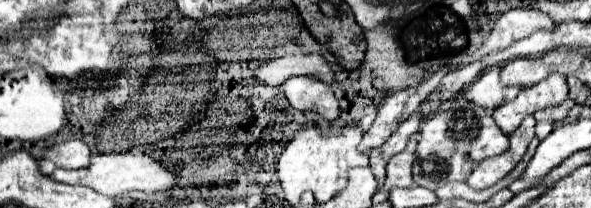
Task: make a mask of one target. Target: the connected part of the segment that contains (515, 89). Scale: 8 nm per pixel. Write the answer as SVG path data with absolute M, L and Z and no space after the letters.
M501 66L487 68L479 80L475 80L471 86L467 86L465 98L483 106L483 108L499 108L505 102L511 102L521 92L521 86L507 86L501 82Z

